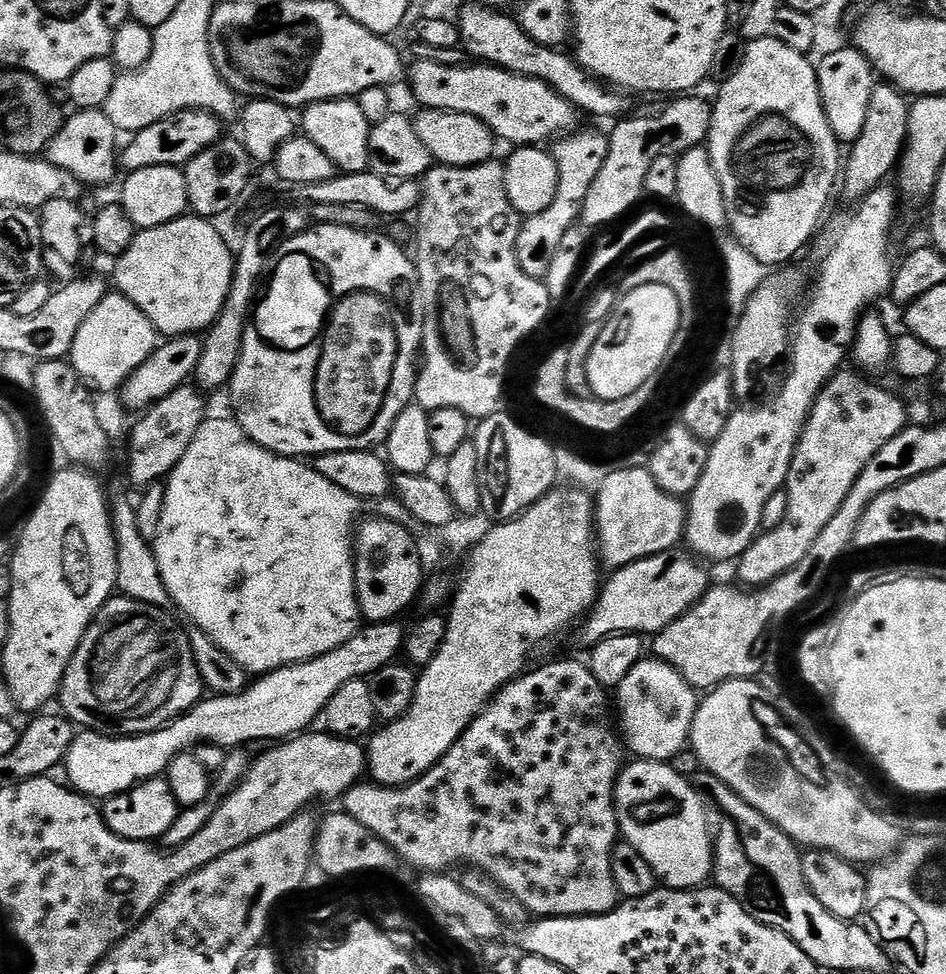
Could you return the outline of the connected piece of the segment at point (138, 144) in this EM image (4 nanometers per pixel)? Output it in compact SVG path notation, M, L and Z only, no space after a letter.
M189 108L173 116L162 118L162 122L154 122L154 126L146 126L146 130L135 133L128 145L123 145L118 156L118 164L125 173L134 170L146 170L146 166L183 166L190 162L202 150L221 139L222 121L219 116L207 110Z

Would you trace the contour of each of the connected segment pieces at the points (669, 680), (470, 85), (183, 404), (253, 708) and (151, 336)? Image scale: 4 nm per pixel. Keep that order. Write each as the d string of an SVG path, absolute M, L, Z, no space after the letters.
M655 658L640 660L615 689L614 704L618 709L618 728L623 743L633 757L672 762L689 747L698 692L666 662Z
M417 59L415 63L410 68L412 92L421 109L470 114L481 120L493 137L509 140L512 146L540 146L545 143L543 140L551 141L577 127L578 113L574 105L538 78L526 78L483 62L442 66L438 62Z
M185 386L174 390L162 398L139 417L132 428L132 437L128 440L128 476L139 486L147 486L163 481L182 462L198 426L206 418L204 412L205 393L196 386Z
M400 622L369 623L367 626L361 627L360 631L354 634L354 638L350 638L345 644L338 646L338 650L330 650L330 654L322 654L318 658L301 664L291 664L273 672L263 673L259 678L253 679L247 688L229 700L215 694L202 698L191 710L177 720L173 720L167 728L159 728L157 732L147 732L141 736L110 736L91 730L81 731L72 743L66 757L69 780L67 783L81 796L103 802L109 796L117 796L130 791L135 784L141 784L144 780L163 777L168 771L170 762L174 762L176 756L181 756L183 752L195 749L201 744L213 744L225 750L240 750L248 746L244 744L256 744L259 740L284 742L289 738L295 738L309 731L315 725L312 724L315 720L317 723L321 719L324 707L330 702L330 698L334 698L334 694L338 694L338 690L342 690L342 686L346 686L346 682L368 680L375 672L382 670L387 664L393 663L401 655L405 635L405 625L400 625Z
M106 294L102 302L94 306L90 318L82 322L82 330L78 330L78 338L74 338L70 363L80 381L93 393L112 392L115 388L116 391L123 389L134 370L145 364L157 347L158 333L150 318L146 318L130 298Z

